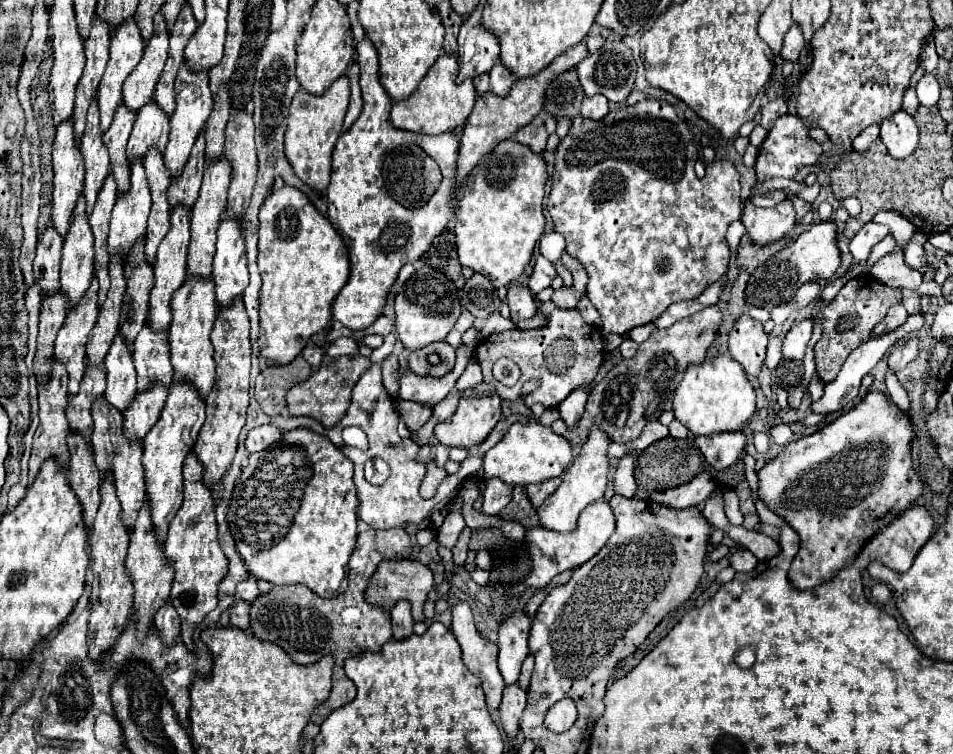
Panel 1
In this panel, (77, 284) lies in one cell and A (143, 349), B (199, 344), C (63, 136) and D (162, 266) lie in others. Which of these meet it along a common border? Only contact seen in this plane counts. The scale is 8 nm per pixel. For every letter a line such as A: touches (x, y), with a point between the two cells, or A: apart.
A: apart
B: apart
C: touches (71, 214)
D: apart

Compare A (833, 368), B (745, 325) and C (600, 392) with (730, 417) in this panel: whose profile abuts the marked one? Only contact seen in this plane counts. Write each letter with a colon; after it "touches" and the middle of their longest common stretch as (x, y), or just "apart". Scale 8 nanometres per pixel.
A: apart
B: touches (739, 364)
C: touches (683, 376)

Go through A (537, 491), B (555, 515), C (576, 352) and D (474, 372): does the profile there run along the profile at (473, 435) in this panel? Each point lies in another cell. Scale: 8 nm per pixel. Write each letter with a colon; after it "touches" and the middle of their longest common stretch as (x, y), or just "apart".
A: apart
B: apart
C: touches (494, 388)
D: touches (473, 386)

